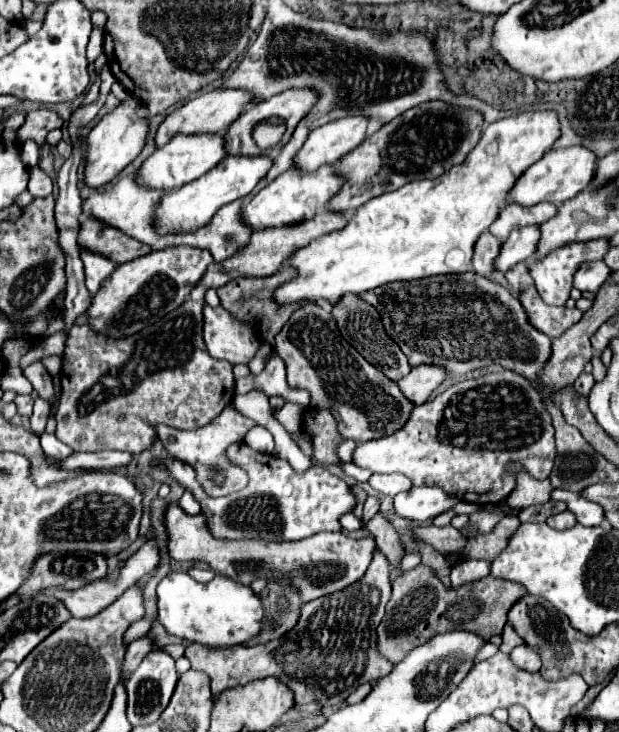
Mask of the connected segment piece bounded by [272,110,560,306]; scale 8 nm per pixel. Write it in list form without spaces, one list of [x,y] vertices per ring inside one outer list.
[[[550,110],[522,112],[488,124],[482,130],[482,138],[462,164],[452,166],[448,172],[432,180],[412,180],[394,192],[386,192],[382,196],[372,198],[370,202],[354,210],[344,228],[324,234],[324,238],[316,238],[308,246],[294,250],[288,264],[296,270],[296,276],[274,290],[274,302],[278,306],[284,306],[296,302],[318,304],[320,300],[328,300],[334,306],[344,294],[370,292],[388,282],[466,272],[472,260],[472,246],[476,238],[490,228],[492,220],[496,220],[500,204],[504,202],[508,188],[512,188],[512,182],[528,166],[540,160],[546,150],[556,142],[556,138],[560,136],[558,126],[558,116]]]

